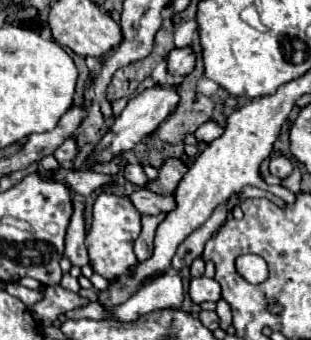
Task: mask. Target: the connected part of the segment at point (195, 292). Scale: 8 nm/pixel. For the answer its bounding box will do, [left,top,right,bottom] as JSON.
[189,276,221,304]

